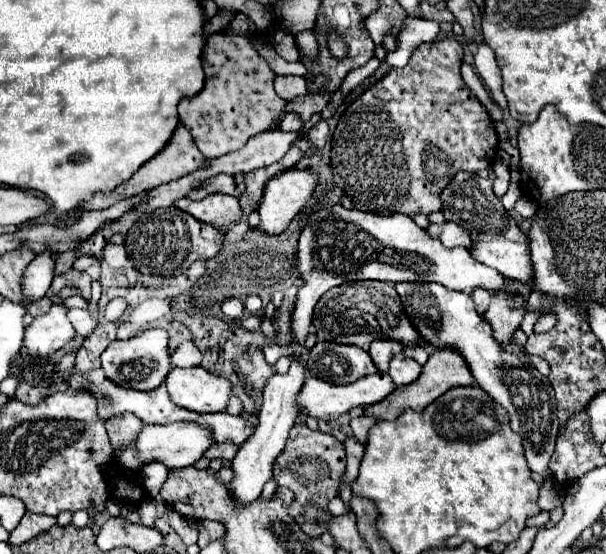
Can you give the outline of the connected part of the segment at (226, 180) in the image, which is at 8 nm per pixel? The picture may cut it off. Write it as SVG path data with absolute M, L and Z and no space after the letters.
M219 173L207 181L203 181L197 189L193 189L187 199L191 201L201 201L205 199L207 195L213 195L213 193L225 193L225 195L235 195L235 181L231 175L225 175L225 173Z

